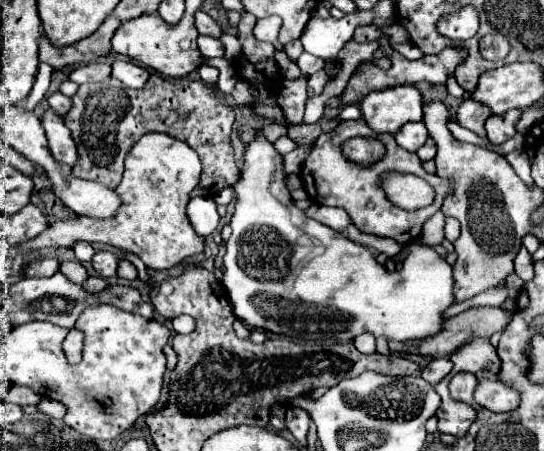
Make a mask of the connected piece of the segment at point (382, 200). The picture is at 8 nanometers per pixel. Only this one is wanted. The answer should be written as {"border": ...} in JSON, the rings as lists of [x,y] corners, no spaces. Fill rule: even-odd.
{"border":[[[358,119],[358,121],[342,121],[336,129],[332,129],[330,133],[324,133],[320,135],[314,145],[312,145],[312,151],[310,155],[306,157],[304,161],[304,167],[300,171],[302,175],[302,181],[304,181],[304,189],[308,191],[310,199],[314,203],[320,203],[320,205],[328,205],[328,207],[342,207],[346,209],[346,213],[352,217],[352,223],[362,231],[362,233],[368,233],[368,235],[378,235],[378,237],[390,237],[394,239],[396,243],[400,243],[402,247],[404,245],[410,245],[414,241],[420,239],[420,233],[422,233],[422,225],[426,222],[426,219],[430,215],[434,215],[441,209],[444,203],[444,197],[448,193],[452,193],[452,181],[443,179],[436,174],[426,173],[422,169],[422,163],[418,159],[416,153],[412,151],[406,151],[406,149],[400,149],[394,141],[394,137],[388,133],[382,133],[380,135],[380,141],[386,143],[386,155],[370,165],[370,167],[358,167],[358,165],[352,165],[350,161],[346,161],[346,157],[342,155],[340,151],[340,145],[354,137],[354,135],[364,135],[364,137],[372,137],[372,129],[368,129],[368,125],[364,125],[364,119]],[[384,173],[412,173],[416,177],[422,177],[426,179],[434,189],[436,189],[436,199],[434,199],[431,205],[415,211],[408,211],[406,209],[400,209],[396,207],[394,203],[388,201],[384,189],[382,189],[382,175]]]}

